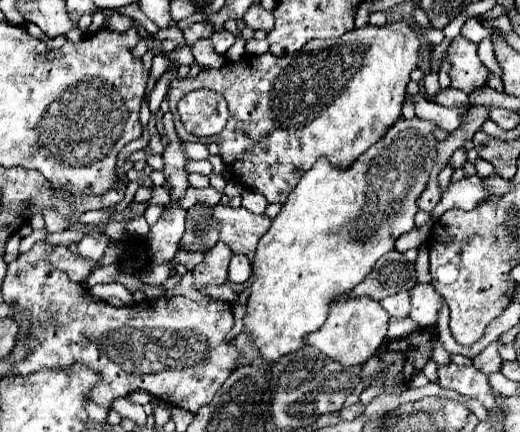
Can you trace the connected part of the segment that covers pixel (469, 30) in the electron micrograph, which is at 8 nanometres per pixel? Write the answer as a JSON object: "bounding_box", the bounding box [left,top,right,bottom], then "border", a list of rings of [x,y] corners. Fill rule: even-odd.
{"bounding_box":[460,18,495,44],"border":[[[472,18],[465,23],[465,26],[463,26],[463,30],[460,31],[460,34],[461,36],[465,36],[467,40],[471,40],[471,42],[479,44],[481,40],[491,40],[495,32],[493,32],[491,28],[485,27],[477,19]]]}

